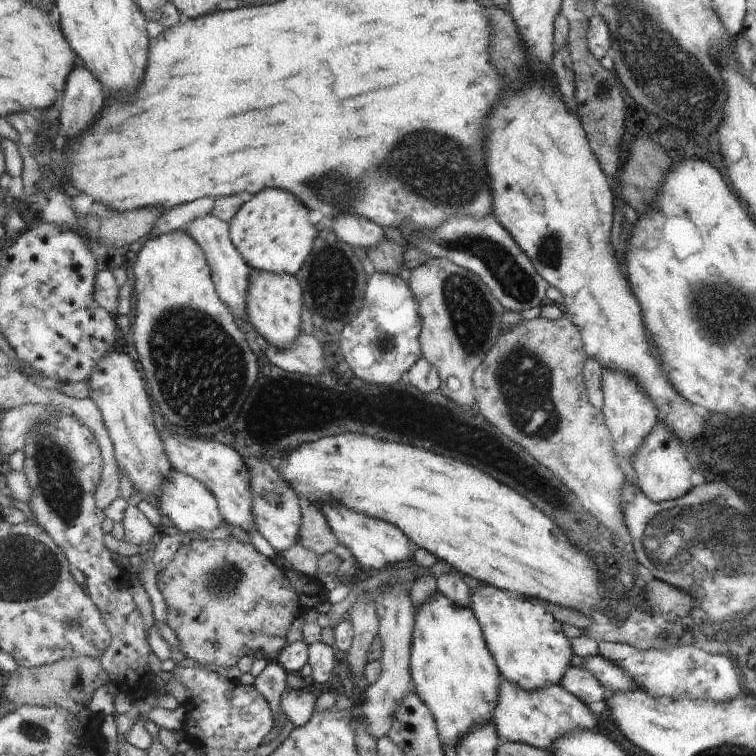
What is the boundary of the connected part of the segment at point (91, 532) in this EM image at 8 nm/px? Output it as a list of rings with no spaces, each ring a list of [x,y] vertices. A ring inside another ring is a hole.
[[[74,413],[63,414],[53,422],[45,422],[33,428],[24,443],[24,473],[33,488],[33,500],[28,505],[31,514],[63,549],[72,568],[76,567],[84,573],[91,598],[102,612],[103,620],[113,636],[111,646],[100,657],[102,666],[110,680],[115,680],[120,692],[130,698],[132,694],[137,698],[143,697],[150,693],[156,676],[149,666],[149,656],[153,649],[149,644],[145,620],[131,592],[133,574],[113,562],[113,553],[103,542],[101,524],[106,512],[96,503],[105,468],[101,446],[95,434]]]

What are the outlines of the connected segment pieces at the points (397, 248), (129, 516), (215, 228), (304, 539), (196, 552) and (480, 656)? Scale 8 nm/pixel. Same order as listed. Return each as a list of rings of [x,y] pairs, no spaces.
[[[387,238],[379,246],[366,249],[366,255],[372,261],[376,271],[407,277],[408,272],[401,270],[405,262],[403,254],[404,248]]]
[[[129,505],[122,523],[126,530],[125,541],[129,544],[153,544],[161,535],[161,529],[151,524],[151,520],[136,506]]]
[[[213,214],[196,218],[186,228],[187,234],[203,248],[207,262],[211,266],[213,272],[215,290],[219,294],[219,298],[223,300],[223,304],[227,304],[227,308],[231,312],[235,312],[240,317],[240,320],[249,320],[247,314],[247,296],[249,296],[249,286],[251,286],[251,267],[243,260],[239,248],[235,246],[232,240],[231,224],[221,220]]]
[[[305,503],[302,511],[303,522],[297,544],[317,556],[323,556],[327,552],[334,552],[340,542],[333,530],[331,530],[327,518],[321,514],[321,510],[317,506]]]
[[[232,536],[229,540],[193,539],[191,544],[180,544],[172,560],[156,576],[156,586],[169,610],[167,623],[181,641],[180,653],[206,667],[225,670],[238,666],[240,658],[246,656],[277,662],[279,653],[287,648],[287,636],[293,636],[291,628],[295,628],[295,618],[329,600],[329,591],[315,578],[273,564],[272,559],[261,554],[253,544]]]
[[[439,590],[415,607],[412,673],[416,693],[429,706],[445,745],[457,747],[473,728],[491,721],[501,673],[472,608],[455,604]]]

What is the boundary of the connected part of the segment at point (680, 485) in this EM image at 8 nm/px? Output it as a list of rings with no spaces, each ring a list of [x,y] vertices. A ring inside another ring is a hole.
[[[657,420],[655,426],[651,428],[651,432],[641,440],[635,454],[631,456],[629,464],[635,472],[637,488],[649,500],[653,500],[653,502],[673,500],[673,498],[683,496],[685,492],[689,492],[693,487],[693,484],[689,482],[689,476],[692,472],[691,466],[683,455],[681,443],[681,440],[665,426],[663,420]]]

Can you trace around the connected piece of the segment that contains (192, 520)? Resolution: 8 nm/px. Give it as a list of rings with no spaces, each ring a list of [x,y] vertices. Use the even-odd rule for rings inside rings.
[[[171,468],[169,480],[165,482],[163,494],[159,494],[156,503],[158,503],[156,507],[161,515],[169,520],[177,530],[185,533],[205,534],[205,532],[213,532],[225,521],[219,512],[219,503],[214,492],[211,492],[211,489],[207,488],[203,481],[181,472],[177,468]]]

